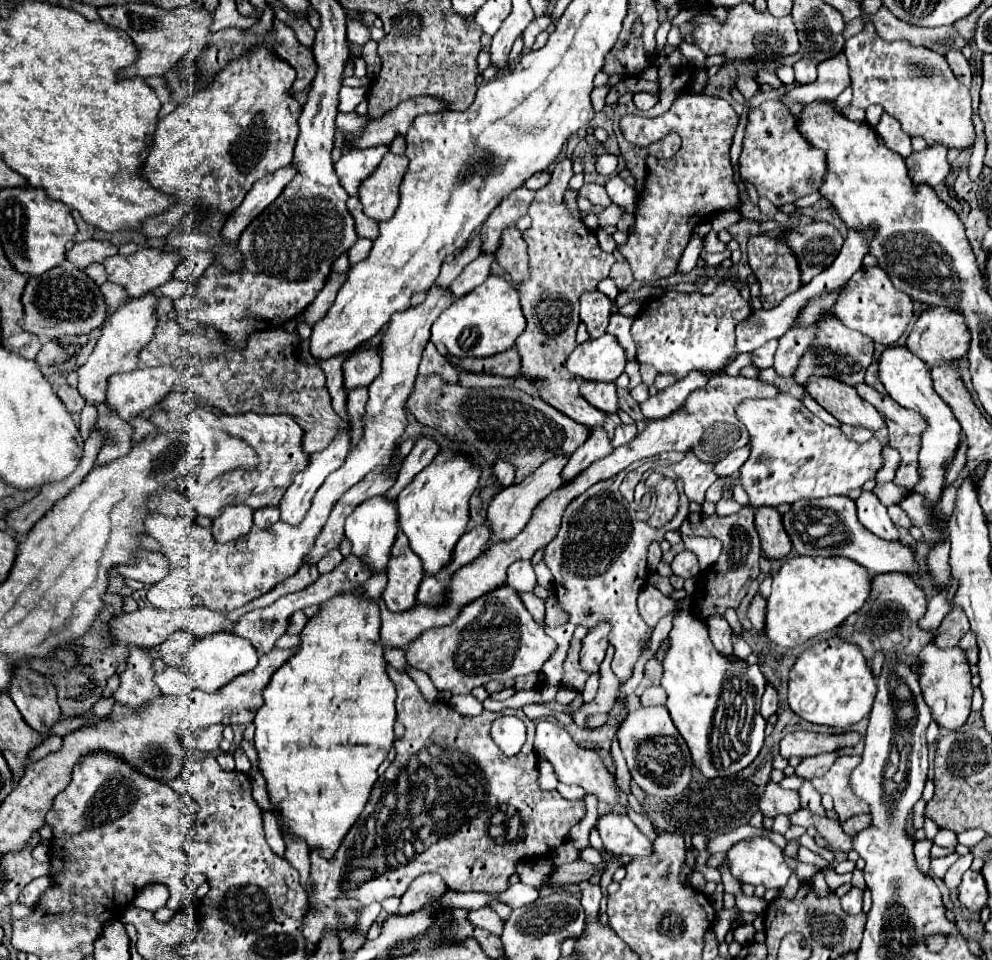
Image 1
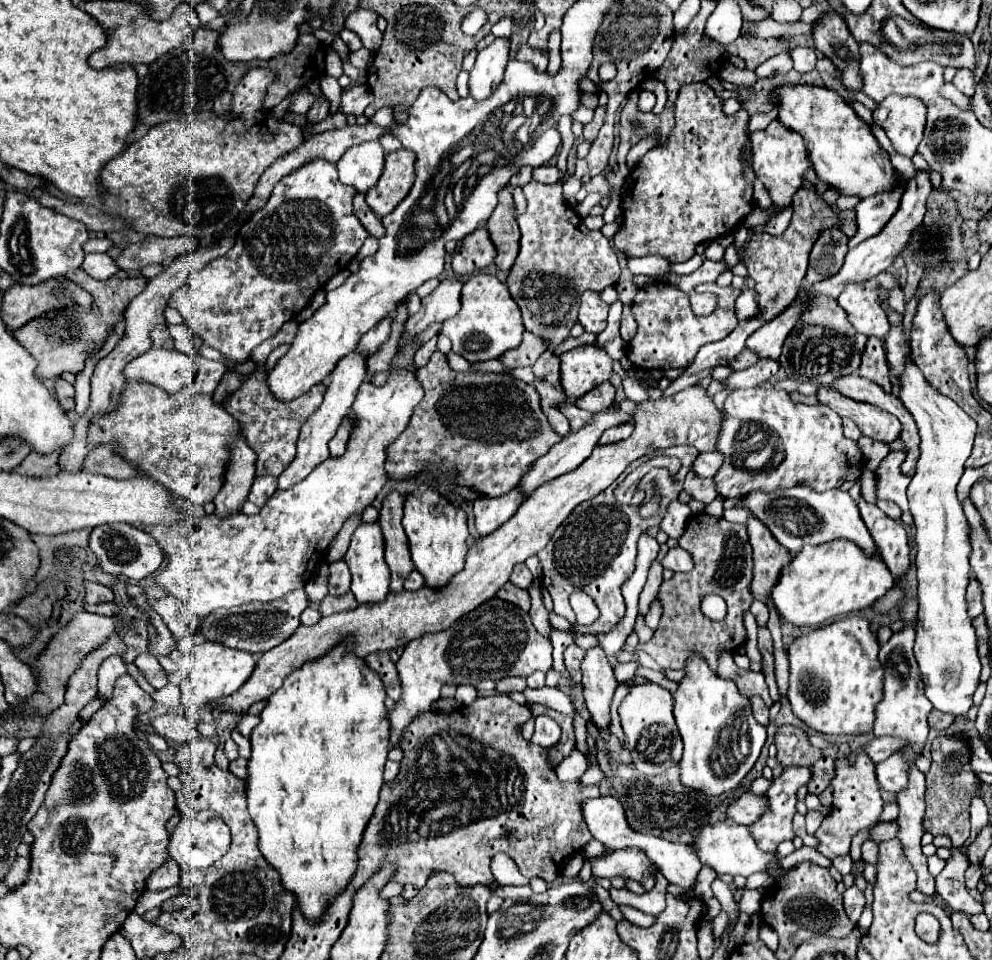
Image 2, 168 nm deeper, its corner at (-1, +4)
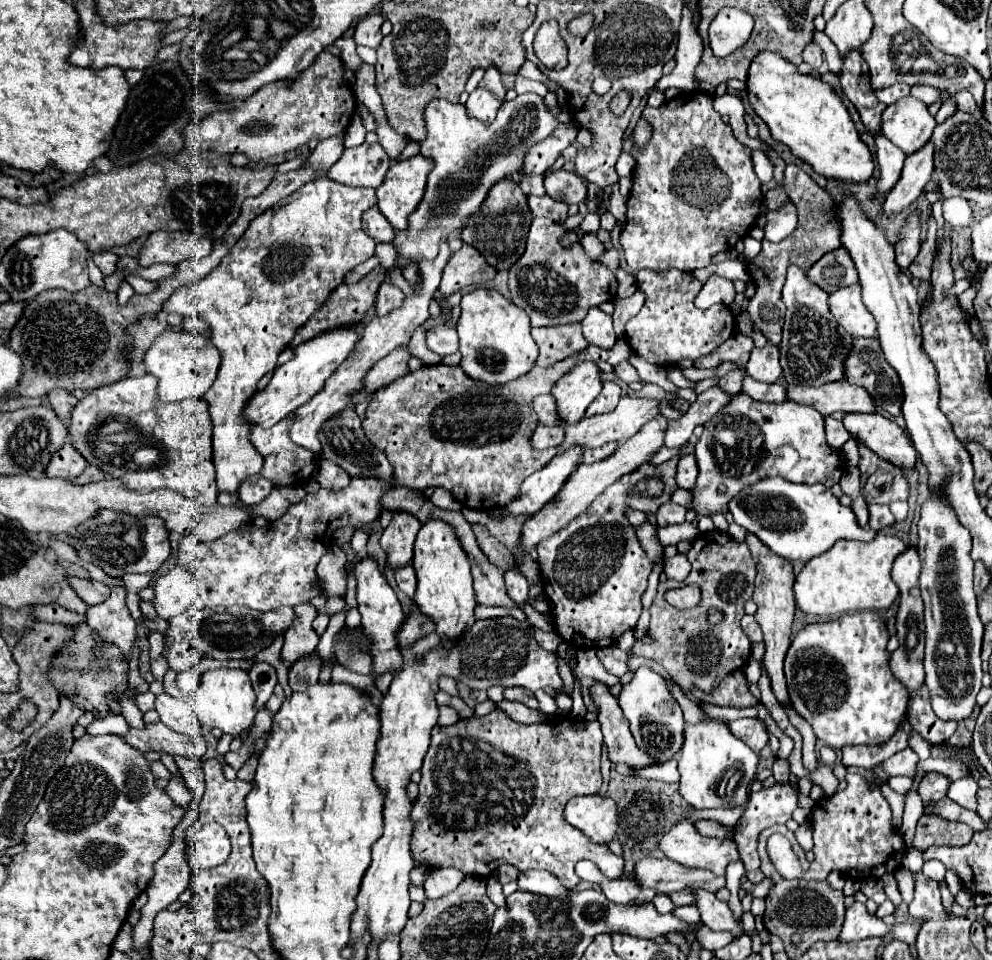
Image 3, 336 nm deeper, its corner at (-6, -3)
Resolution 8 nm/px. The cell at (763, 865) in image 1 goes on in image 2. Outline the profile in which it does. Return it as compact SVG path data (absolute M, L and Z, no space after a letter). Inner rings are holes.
M722 820L716 824L708 824L702 830L692 832L692 846L694 852L698 854L698 860L704 866L710 866L716 870L716 874L730 874L730 876L744 876L748 878L754 872L762 872L766 864L774 858L774 854L762 852L752 834L748 832L748 826L736 824L732 820Z

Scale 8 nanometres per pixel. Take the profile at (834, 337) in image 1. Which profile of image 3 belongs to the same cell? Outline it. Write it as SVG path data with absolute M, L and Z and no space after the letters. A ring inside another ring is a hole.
M789 267L783 287L783 301L787 305L783 343L781 343L781 367L787 385L819 387L831 381L845 379L845 361L853 351L853 337L839 329L829 311L829 293L813 285L799 267Z

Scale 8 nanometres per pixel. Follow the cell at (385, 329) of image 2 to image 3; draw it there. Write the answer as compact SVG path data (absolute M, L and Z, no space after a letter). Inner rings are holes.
M389 281L381 283L381 287L377 291L377 301L375 301L375 315L377 317L389 315L393 309L403 305L403 299L405 299L405 295L403 295L403 291L399 287L395 287Z

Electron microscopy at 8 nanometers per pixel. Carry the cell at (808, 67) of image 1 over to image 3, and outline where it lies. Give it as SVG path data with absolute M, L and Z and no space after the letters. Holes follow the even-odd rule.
M811 43L811 45L807 45L807 49L803 51L803 61L811 67L811 69L819 69L821 67L821 61L823 61L823 51L815 45L815 43Z

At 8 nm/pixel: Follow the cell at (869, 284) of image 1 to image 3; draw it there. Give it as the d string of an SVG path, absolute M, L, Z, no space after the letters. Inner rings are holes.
M859 283L843 287L829 297L829 309L837 323L853 337L877 337L873 315L863 305L863 289Z

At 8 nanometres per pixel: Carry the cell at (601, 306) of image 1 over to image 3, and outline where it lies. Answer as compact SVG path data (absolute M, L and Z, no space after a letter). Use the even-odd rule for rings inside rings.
M591 307L585 315L585 319L581 321L583 327L583 335L591 345L597 345L601 349L611 349L617 341L615 333L613 333L613 321L611 315L603 313L599 307Z

